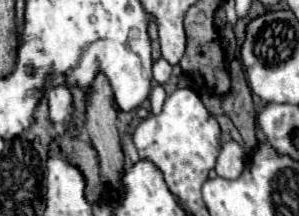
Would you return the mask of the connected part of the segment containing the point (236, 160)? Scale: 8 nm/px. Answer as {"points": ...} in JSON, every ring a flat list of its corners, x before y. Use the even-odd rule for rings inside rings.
{"points":[[228,141,222,145,222,151,216,161,216,173,224,179,236,179,240,177,240,171,246,163,246,151,240,143]]}

